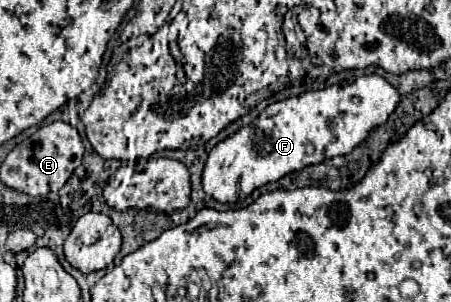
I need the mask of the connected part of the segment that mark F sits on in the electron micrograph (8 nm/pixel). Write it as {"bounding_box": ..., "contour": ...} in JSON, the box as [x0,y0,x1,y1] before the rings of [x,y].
{"bounding_box":[203,74,397,204],"contour":[[[379,74],[357,76],[345,86],[309,90],[273,102],[251,124],[241,126],[209,152],[203,168],[203,190],[217,202],[233,204],[245,200],[255,188],[275,182],[289,172],[333,156],[345,156],[359,146],[375,126],[389,118],[397,102],[397,88]]]}

